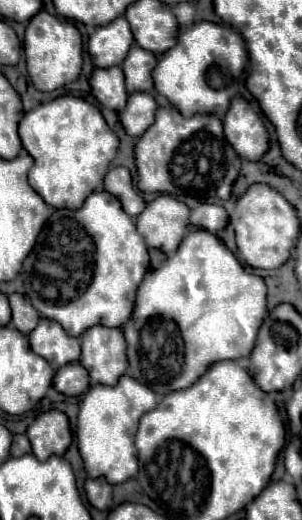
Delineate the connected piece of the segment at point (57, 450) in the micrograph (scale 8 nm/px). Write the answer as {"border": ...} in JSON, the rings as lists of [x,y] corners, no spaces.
{"border":[[[50,410],[50,412],[40,414],[28,426],[26,436],[28,436],[28,440],[32,444],[32,452],[38,460],[46,460],[52,454],[62,456],[72,442],[68,418],[60,410]]]}

